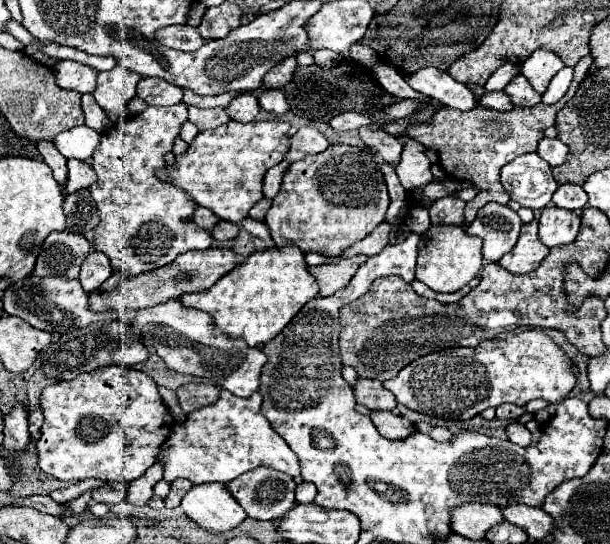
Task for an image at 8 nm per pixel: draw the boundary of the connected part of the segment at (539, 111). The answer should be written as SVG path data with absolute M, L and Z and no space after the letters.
M591 55L583 57L575 65L575 75L573 75L573 81L569 85L569 91L555 105L537 103L535 107L529 107L529 109L513 107L511 111L503 111L503 113L481 107L481 105L477 105L471 111L457 111L451 107L443 107L443 109L435 111L429 125L419 125L419 127L407 129L407 137L417 139L427 149L433 149L439 155L439 165L451 179L469 181L473 187L479 187L479 195L475 195L475 199L465 203L465 225L463 227L467 227L475 219L477 211L485 203L495 201L495 203L507 205L509 195L499 181L501 167L507 165L509 161L513 161L517 155L537 151L539 141L545 137L545 129L555 125L555 115L575 95L575 91L579 89L581 81L585 79L587 69L591 65L593 65Z

